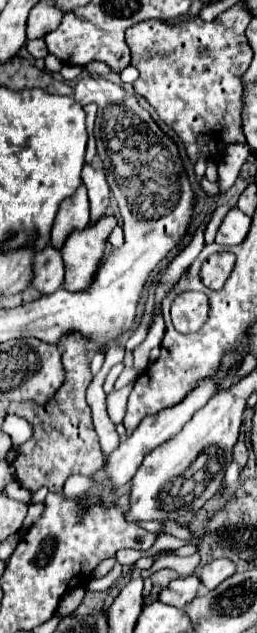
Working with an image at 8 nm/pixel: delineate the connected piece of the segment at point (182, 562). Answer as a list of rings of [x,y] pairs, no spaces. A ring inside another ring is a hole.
[[[199,553],[186,557],[162,556],[154,562],[151,568],[142,570],[141,576],[146,579],[160,569],[170,568],[176,571],[180,577],[186,577],[194,573],[200,559]]]

